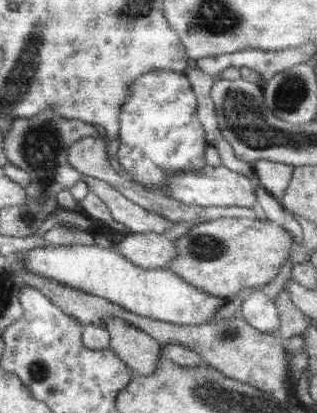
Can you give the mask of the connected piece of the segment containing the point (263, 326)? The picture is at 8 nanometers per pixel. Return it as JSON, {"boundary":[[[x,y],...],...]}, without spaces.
{"boundary":[[[258,289],[242,302],[241,318],[262,333],[278,335],[281,324],[275,303]]]}

